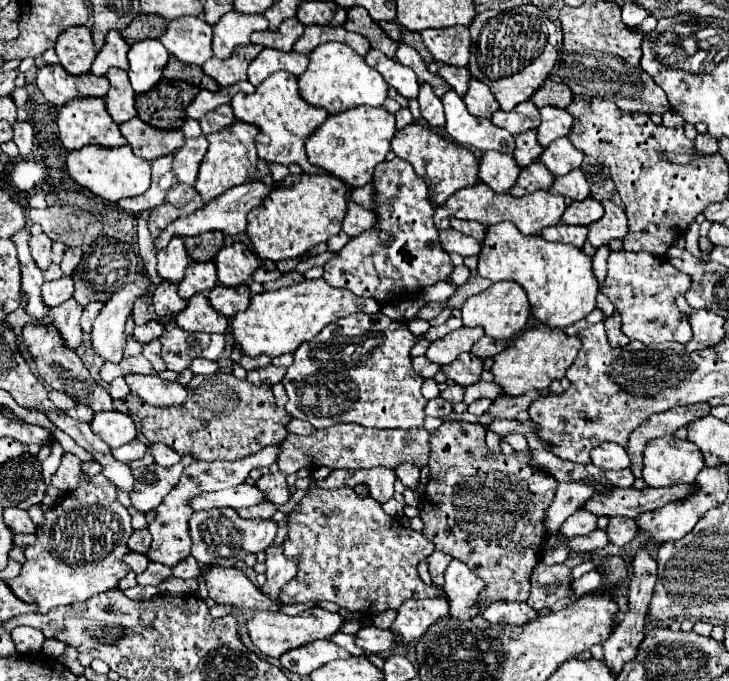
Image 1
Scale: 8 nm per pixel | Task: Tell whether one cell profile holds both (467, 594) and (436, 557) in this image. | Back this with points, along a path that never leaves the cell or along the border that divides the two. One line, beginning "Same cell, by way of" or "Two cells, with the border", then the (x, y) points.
Two cells, with the border (442, 588), (444, 586), (445, 570), (454, 559)

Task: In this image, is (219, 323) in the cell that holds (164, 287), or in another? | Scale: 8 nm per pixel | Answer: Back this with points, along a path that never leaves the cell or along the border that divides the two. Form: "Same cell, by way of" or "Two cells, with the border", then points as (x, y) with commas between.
Two cells, with the border (174, 317), (175, 314), (178, 314), (179, 312), (181, 312), (181, 310), (184, 310), (186, 308), (186, 301)

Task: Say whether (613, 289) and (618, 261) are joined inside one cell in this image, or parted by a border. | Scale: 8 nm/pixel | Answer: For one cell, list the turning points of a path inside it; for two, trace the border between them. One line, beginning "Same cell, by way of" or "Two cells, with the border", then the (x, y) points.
Same cell, by way of (623, 278)

